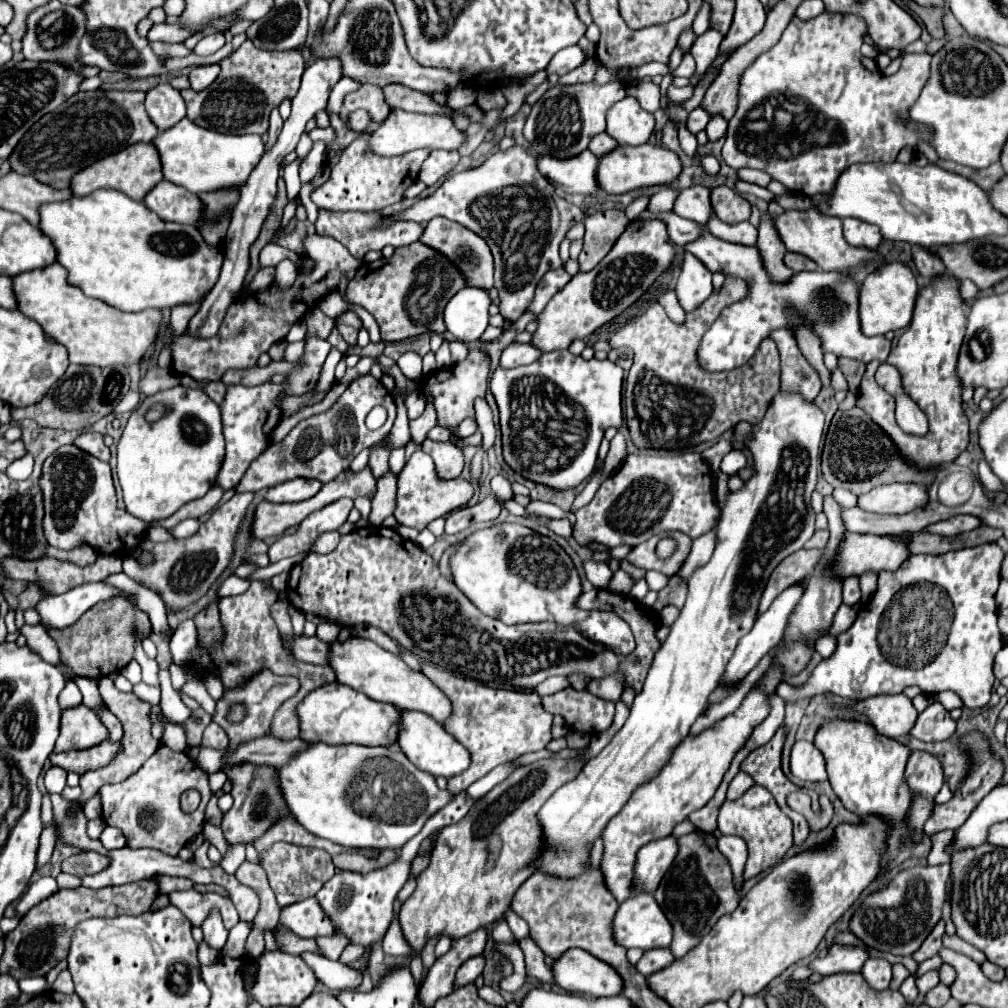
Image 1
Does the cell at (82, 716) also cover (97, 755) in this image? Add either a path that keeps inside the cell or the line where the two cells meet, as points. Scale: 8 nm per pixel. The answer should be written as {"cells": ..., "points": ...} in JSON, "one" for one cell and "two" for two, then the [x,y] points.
{"cells":"two","points":[[54,751],[55,753],[60,753],[84,750],[84,748],[91,748],[108,739]]}

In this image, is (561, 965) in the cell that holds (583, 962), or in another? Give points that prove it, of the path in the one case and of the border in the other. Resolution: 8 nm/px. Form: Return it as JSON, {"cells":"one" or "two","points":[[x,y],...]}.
{"cells":"one","points":[[574,970]]}

